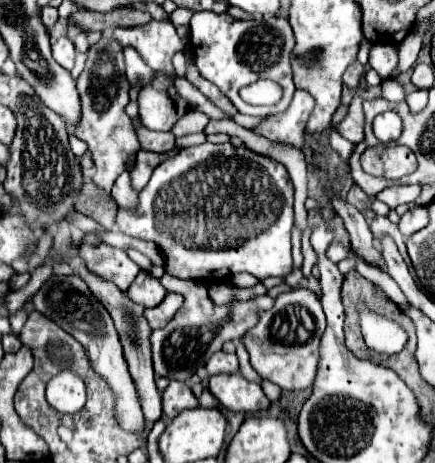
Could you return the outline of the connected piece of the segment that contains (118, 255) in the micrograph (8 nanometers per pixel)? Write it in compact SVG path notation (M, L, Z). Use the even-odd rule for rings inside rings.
M92 233L84 235L78 255L92 273L106 281L116 283L122 291L126 291L140 273L140 267L122 249L102 243Z

